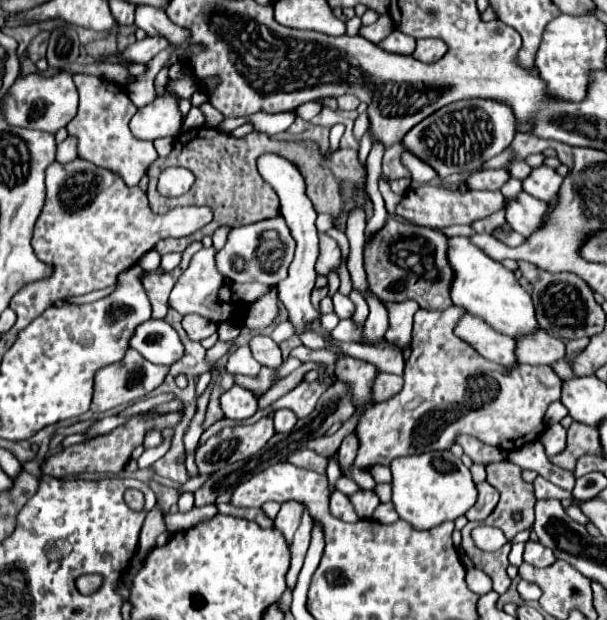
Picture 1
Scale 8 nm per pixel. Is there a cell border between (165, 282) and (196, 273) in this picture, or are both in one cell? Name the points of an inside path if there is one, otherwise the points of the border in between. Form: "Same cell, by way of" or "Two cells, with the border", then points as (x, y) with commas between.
Two cells, with the border (170, 307), (170, 293), (183, 275), (183, 272), (189, 267), (193, 256), (202, 247)

